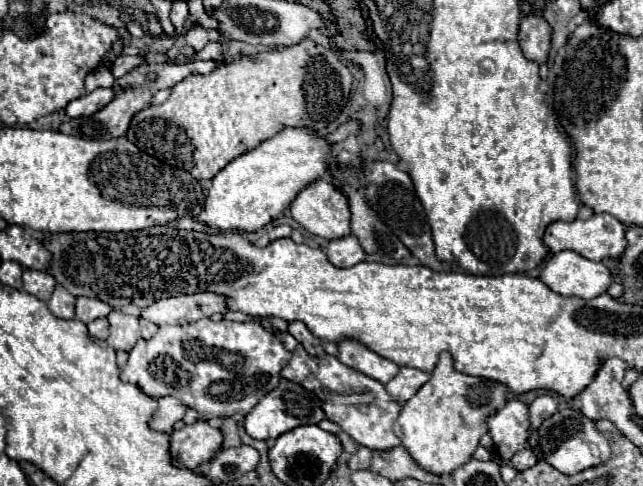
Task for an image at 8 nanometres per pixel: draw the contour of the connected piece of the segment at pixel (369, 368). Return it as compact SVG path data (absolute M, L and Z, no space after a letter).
M357 340L339 342L339 360L345 366L349 366L369 378L375 378L381 384L387 384L399 372L399 366L395 362L381 358L379 354L371 352L367 346L363 346Z

